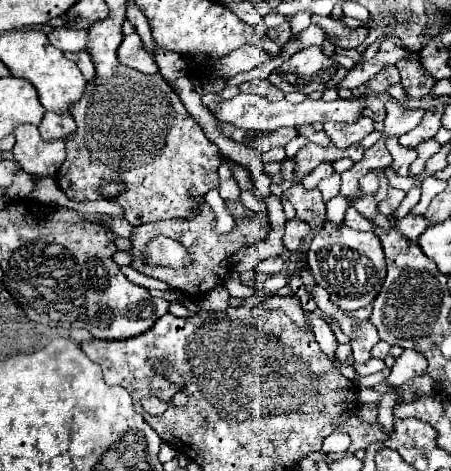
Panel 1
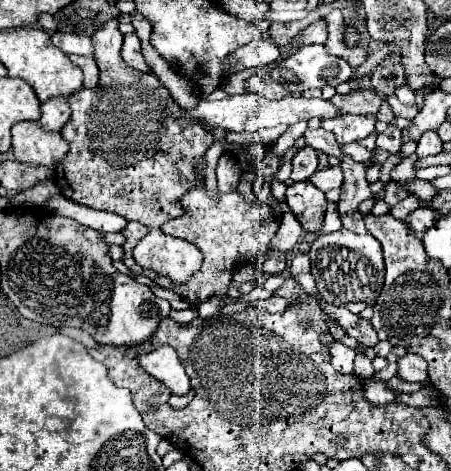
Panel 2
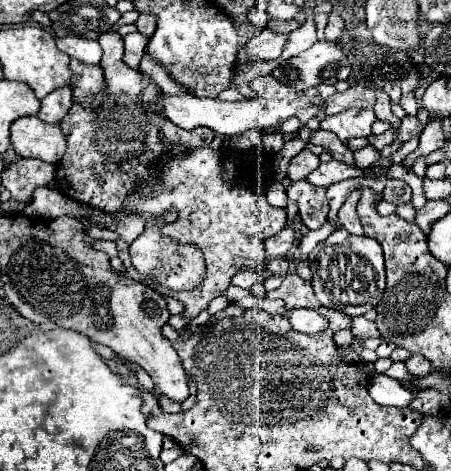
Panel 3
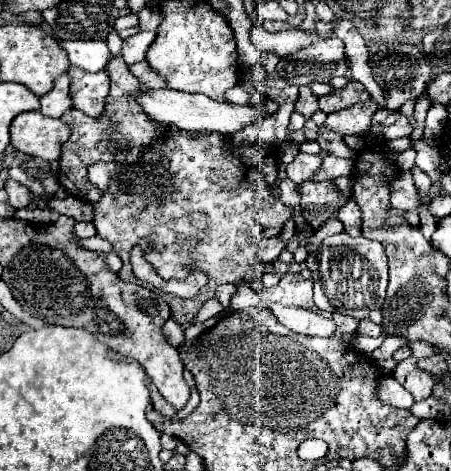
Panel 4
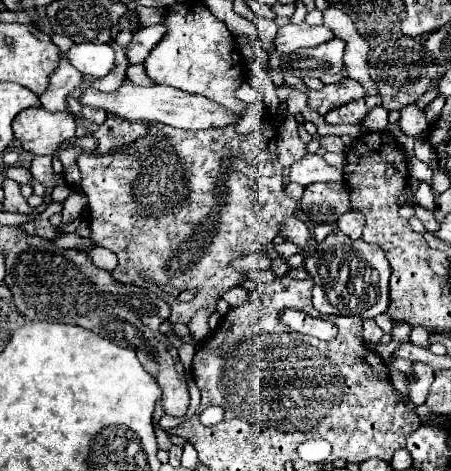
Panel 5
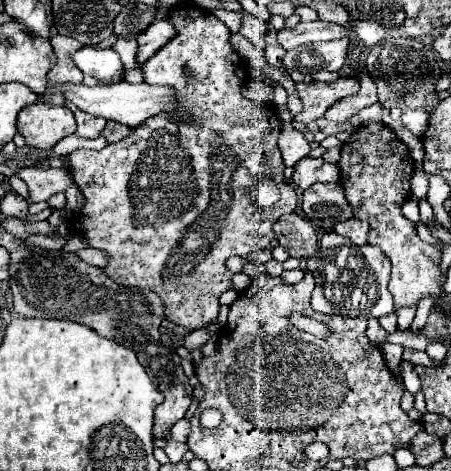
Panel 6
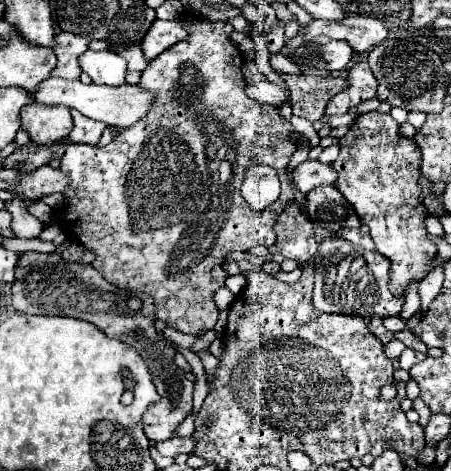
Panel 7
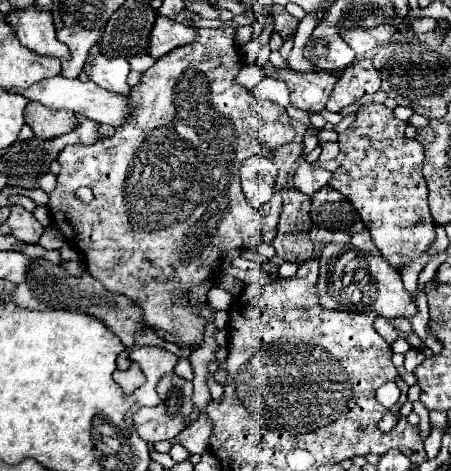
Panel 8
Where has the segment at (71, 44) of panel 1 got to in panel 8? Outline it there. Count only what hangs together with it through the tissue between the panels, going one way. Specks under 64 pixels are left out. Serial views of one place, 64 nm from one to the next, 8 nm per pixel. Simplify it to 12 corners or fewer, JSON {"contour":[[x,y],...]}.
{"contour":[[96,56],[90,80],[112,94],[128,96],[126,58]]}

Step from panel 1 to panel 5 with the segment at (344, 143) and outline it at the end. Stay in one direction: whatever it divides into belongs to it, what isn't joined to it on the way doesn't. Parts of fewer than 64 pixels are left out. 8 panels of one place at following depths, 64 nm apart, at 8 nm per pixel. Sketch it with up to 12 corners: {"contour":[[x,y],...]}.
{"contour":[[378,94],[334,108],[328,124],[358,124],[380,104]]}

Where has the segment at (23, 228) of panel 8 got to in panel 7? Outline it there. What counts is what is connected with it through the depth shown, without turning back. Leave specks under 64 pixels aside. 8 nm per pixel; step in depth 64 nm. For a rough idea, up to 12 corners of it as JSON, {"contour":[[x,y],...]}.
{"contour":[[20,200],[6,202],[10,228],[18,238],[38,238],[44,230]]}

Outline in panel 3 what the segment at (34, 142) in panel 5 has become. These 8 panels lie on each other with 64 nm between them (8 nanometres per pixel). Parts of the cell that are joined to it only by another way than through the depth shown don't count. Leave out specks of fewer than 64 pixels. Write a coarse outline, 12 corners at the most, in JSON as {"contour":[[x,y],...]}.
{"contour":[[38,116],[12,122],[18,156],[56,164],[66,150],[58,124]]}

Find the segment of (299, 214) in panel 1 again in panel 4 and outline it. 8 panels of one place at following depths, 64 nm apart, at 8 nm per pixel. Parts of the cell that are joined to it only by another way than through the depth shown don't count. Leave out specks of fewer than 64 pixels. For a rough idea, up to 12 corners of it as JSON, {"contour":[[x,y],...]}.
{"contour":[[304,182],[302,216],[318,228],[348,202],[334,182]]}

